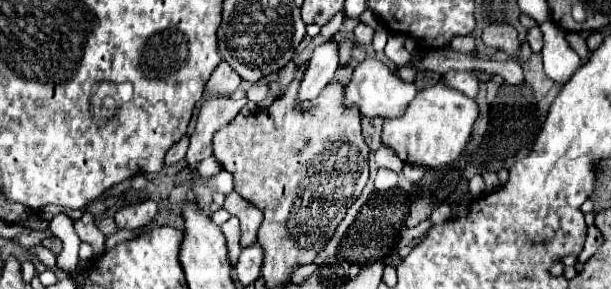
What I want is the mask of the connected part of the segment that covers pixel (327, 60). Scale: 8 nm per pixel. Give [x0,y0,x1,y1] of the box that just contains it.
[297,41,339,101]

